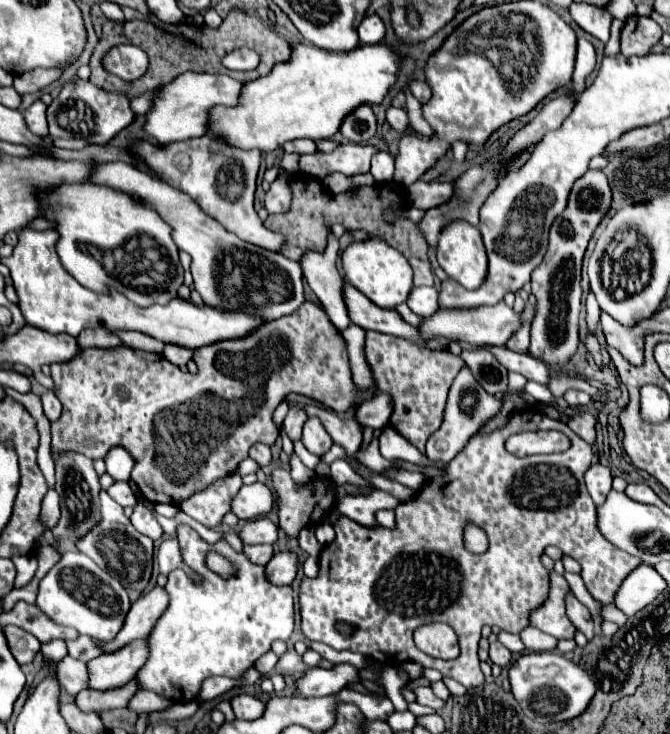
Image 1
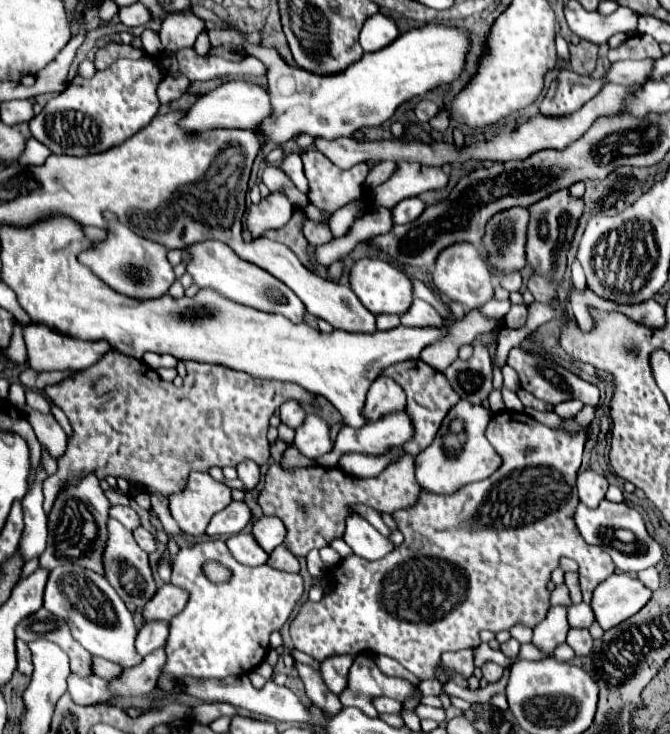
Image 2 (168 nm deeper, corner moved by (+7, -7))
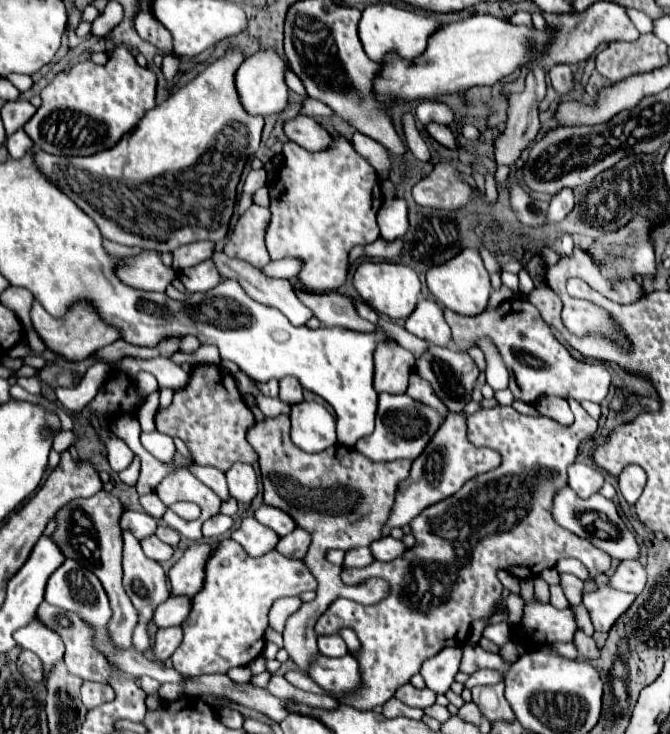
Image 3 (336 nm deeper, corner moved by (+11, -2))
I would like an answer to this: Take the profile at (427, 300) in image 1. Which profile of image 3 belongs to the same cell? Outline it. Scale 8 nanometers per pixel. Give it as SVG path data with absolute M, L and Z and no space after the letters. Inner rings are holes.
M421 300L405 320L405 328L435 346L449 346L451 330L443 318L443 308L435 300Z

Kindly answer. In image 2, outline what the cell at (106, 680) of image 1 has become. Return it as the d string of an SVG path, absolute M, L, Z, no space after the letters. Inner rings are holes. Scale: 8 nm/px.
M147 621L145 627L139 631L135 647L139 655L149 655L157 647L163 647L169 637L169 623L167 621Z

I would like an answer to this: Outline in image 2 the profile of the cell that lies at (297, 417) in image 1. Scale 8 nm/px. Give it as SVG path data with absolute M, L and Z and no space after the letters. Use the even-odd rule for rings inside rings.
M289 399L289 401L285 401L281 407L279 407L279 417L281 417L281 421L283 423L287 423L289 427L299 427L299 423L303 423L303 419L305 419L305 411L303 411L303 407L301 407L301 403L297 403L297 401L293 401L293 399Z

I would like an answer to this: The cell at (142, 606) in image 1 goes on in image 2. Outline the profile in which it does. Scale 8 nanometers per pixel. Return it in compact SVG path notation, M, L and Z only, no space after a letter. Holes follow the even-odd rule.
M167 583L163 585L157 595L145 605L143 609L143 615L145 619L161 619L161 621L171 621L173 615L181 613L185 603L189 601L189 593L181 587L175 587L173 583Z

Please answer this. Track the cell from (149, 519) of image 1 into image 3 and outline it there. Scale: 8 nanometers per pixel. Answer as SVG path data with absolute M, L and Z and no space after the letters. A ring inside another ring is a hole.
M157 536L143 538L141 546L143 546L143 552L153 560L169 560L171 554L173 554L173 548L169 544L161 542Z

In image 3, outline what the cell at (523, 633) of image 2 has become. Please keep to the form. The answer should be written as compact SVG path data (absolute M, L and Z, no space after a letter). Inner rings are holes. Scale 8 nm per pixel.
M509 594L509 598L507 598L507 608L509 608L507 624L509 624L509 626L517 626L517 624L519 624L519 620L521 620L521 612L523 612L523 606L525 606L525 602L523 602L519 596Z

